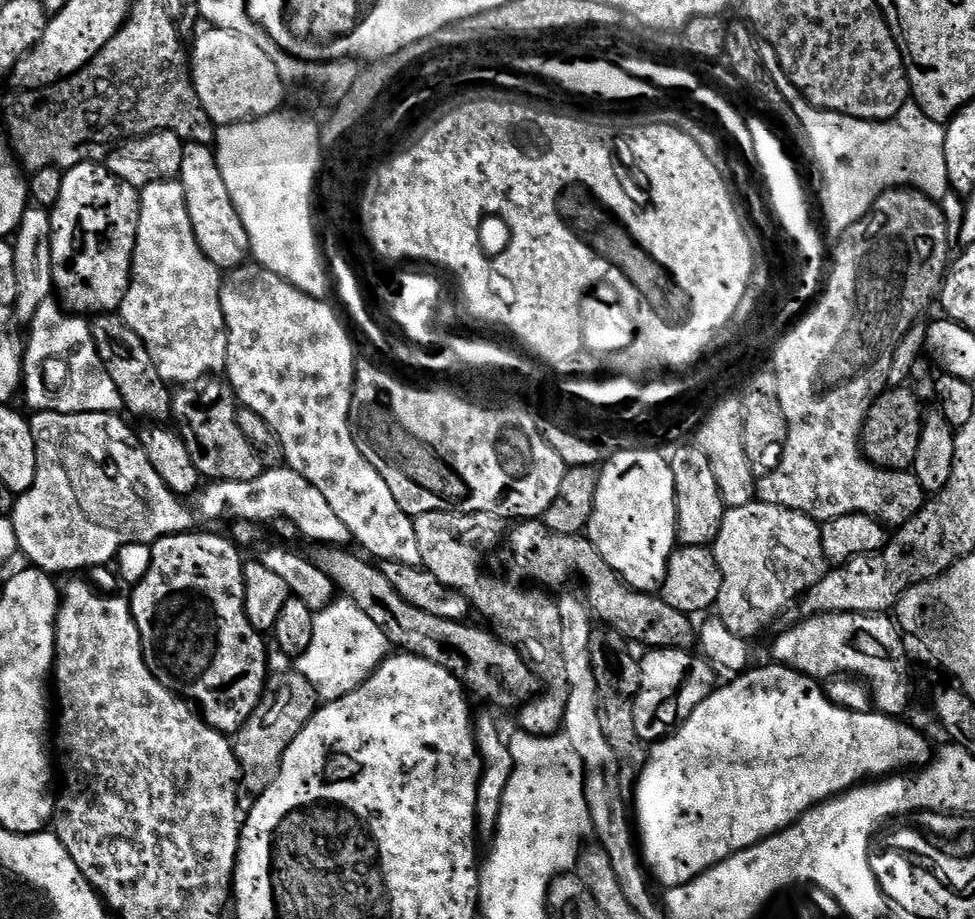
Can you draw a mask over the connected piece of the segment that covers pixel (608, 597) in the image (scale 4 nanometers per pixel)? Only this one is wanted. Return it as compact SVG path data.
M540 518L525 520L517 523L515 526L517 528L513 532L511 529L507 533L506 545L508 544L508 568L514 575L521 576L521 578L516 578L524 582L535 582L537 585L547 586L549 589L552 589L562 587L571 576L580 575L584 579L585 593L583 592L583 595L586 597L589 613L601 625L620 632L625 640L629 642L637 640L638 643L645 644L643 647L648 650L654 648L683 648L685 650L692 650L697 647L697 625L695 623L691 624L688 621L691 619L685 613L674 610L674 606L670 606L665 602L663 595L634 590L604 561L602 554L598 554L596 547L583 535L567 536L566 534L555 533L554 530L548 529L543 519Z

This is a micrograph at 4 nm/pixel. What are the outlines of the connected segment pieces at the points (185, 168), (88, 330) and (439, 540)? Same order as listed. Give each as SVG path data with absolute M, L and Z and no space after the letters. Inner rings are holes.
M185 141L178 179L183 194L186 195L187 212L204 256L210 258L216 268L224 272L243 265L251 255L249 234L242 225L241 216L230 198L226 182L222 179L215 151L207 144Z
M49 298L42 302L42 306L38 306L38 311L35 312L27 332L22 397L24 396L25 402L32 407L33 413L115 412L120 414L124 412L122 394L118 394L118 386L114 386L114 382L106 372L102 358L99 357L98 350L95 348L92 325L83 315L73 314L65 309L59 299Z
M453 510L450 512L427 512L413 519L414 538L418 542L418 554L423 569L439 582L462 593L474 609L475 615L480 615L485 625L495 632L501 640L519 648L533 669L548 668L555 665L560 658L560 639L562 638L562 622L558 618L558 603L547 596L547 591L536 586L521 586L519 583L507 584L496 576L480 569L484 552L492 548L496 543L503 541L506 536L505 521L494 514L485 512L462 512Z

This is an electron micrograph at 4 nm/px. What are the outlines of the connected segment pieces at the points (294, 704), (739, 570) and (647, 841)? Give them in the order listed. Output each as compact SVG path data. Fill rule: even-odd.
M297 670L291 672L280 672L269 675L267 682L264 683L264 693L250 718L242 726L242 730L235 733L234 747L236 749L236 761L240 767L240 782L245 793L259 794L267 790L274 782L274 778L280 769L280 759L284 756L285 750L298 738L298 734L310 722L310 718L318 707L318 697L315 688Z
M753 502L725 511L714 545L718 570L722 574L722 590L716 599L714 612L722 622L726 622L730 631L745 638L753 638L779 612L791 604L793 607L820 580L826 571L820 530L821 525L812 517L773 504Z
M775 662L769 663L769 668L756 668L753 667L751 670L745 671L743 674L737 675L729 684L721 683L713 692L700 703L694 710L694 714L690 714L690 718L686 718L686 722L680 725L675 732L670 736L664 737L663 740L653 743L651 745L650 751L647 753L646 759L639 769L640 781L636 784L636 804L634 800L634 824L638 829L638 847L642 853L642 863L650 873L651 879L656 880L660 884L664 884L665 889L677 888L683 884L688 884L694 878L698 878L702 873L708 869L713 868L716 864L722 863L726 858L730 858L734 854L738 854L742 850L746 850L750 846L754 846L758 842L762 842L768 836L773 836L776 832L781 832L783 828L788 828L791 826L796 819L802 814L806 814L810 811L815 804L821 804L823 800L830 800L833 796L839 796L857 786L863 785L865 782L871 781L873 778L888 778L893 774L903 773L905 770L916 770L921 766L928 763L934 755L934 748L928 745L928 740L919 732L916 728L911 728L908 724L903 724L905 721L903 719L894 716L885 716L883 712L878 712L875 710L869 710L866 712L851 712L850 709L844 709L840 705L836 705L834 701L831 701L827 696L825 689L821 687L817 681L813 680L811 676L804 676L801 672L796 672L793 668L785 668L783 664L778 664Z

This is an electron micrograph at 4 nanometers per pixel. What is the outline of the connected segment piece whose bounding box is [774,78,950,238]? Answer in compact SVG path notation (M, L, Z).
M790 78L774 92L792 107L797 122L804 127L812 160L824 179L820 200L824 203L823 223L829 237L843 236L854 222L867 216L874 202L889 188L915 188L937 202L949 195L945 125L926 118L914 102L904 104L888 120L866 121L812 105Z

